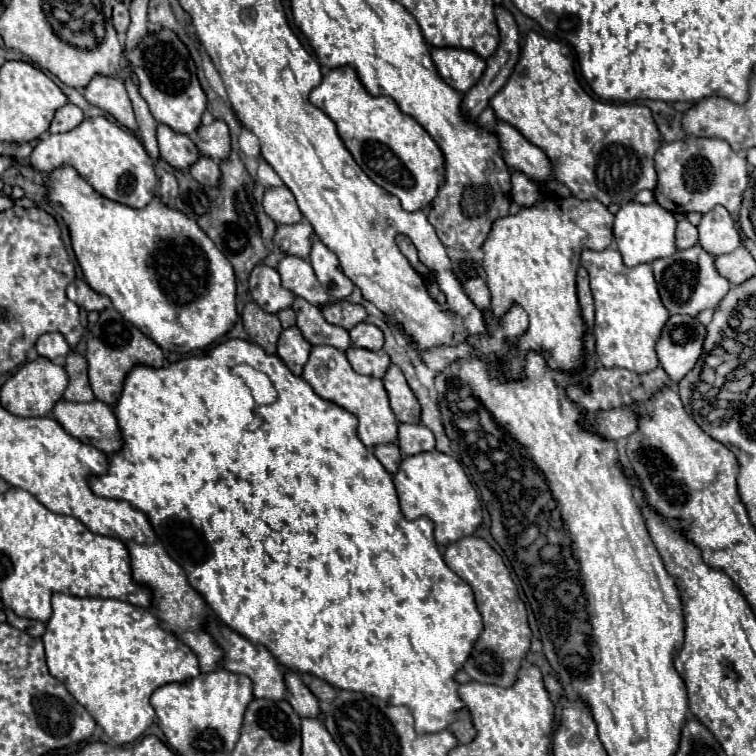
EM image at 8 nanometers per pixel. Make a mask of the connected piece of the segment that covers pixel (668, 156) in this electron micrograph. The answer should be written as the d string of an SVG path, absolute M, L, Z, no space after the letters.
M688 137L682 141L664 143L656 151L658 185L654 189L656 201L672 213L700 211L708 213L714 205L724 205L738 217L742 193L748 185L748 163L722 139Z

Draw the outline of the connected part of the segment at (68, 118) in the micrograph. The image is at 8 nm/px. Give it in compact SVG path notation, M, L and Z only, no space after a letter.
M66 103L64 107L60 107L52 119L52 125L50 125L50 133L64 133L64 131L70 131L74 129L76 125L80 125L84 121L84 113L78 105L72 105L72 103Z

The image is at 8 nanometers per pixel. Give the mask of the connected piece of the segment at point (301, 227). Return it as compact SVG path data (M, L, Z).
M294 223L294 225L278 225L274 243L280 247L286 255L296 255L302 259L308 259L310 247L314 241L314 229L310 223Z

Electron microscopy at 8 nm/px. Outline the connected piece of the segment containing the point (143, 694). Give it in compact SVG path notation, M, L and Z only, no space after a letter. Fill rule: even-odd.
M54 593L52 617L46 621L42 641L50 675L66 685L70 695L118 745L136 741L152 725L150 695L154 689L200 675L196 653L166 631L152 611L118 599Z

